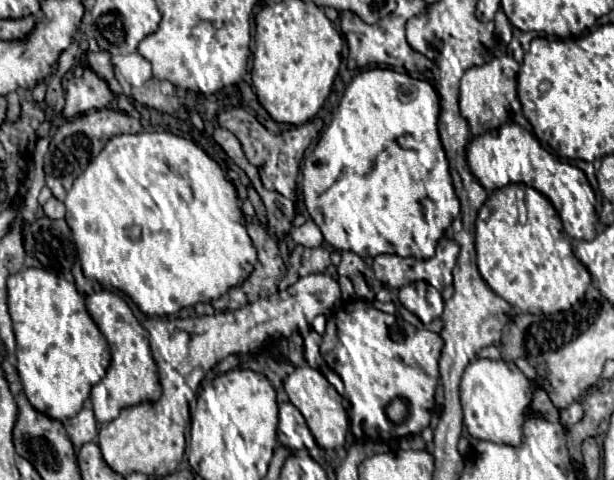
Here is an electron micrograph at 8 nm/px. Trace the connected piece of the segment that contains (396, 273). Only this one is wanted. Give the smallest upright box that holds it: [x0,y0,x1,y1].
[379,238,459,292]

